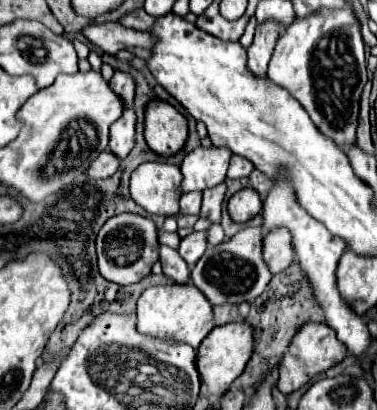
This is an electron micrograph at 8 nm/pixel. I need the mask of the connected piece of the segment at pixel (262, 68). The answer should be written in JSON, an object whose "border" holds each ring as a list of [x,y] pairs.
{"border":[[[267,22],[263,26],[257,26],[255,40],[247,50],[247,54],[249,54],[247,68],[257,78],[263,78],[267,74],[267,64],[271,60],[271,54],[275,50],[275,42],[279,38],[277,28],[279,26],[275,26],[275,22]]]}

